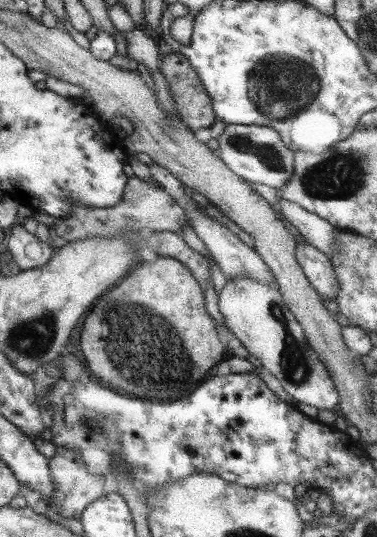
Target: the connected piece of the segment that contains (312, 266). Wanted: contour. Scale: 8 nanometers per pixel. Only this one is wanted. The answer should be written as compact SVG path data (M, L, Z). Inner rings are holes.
M297 242L295 247L296 262L304 270L304 276L320 292L322 298L334 299L338 290L333 268L324 253L306 242Z

